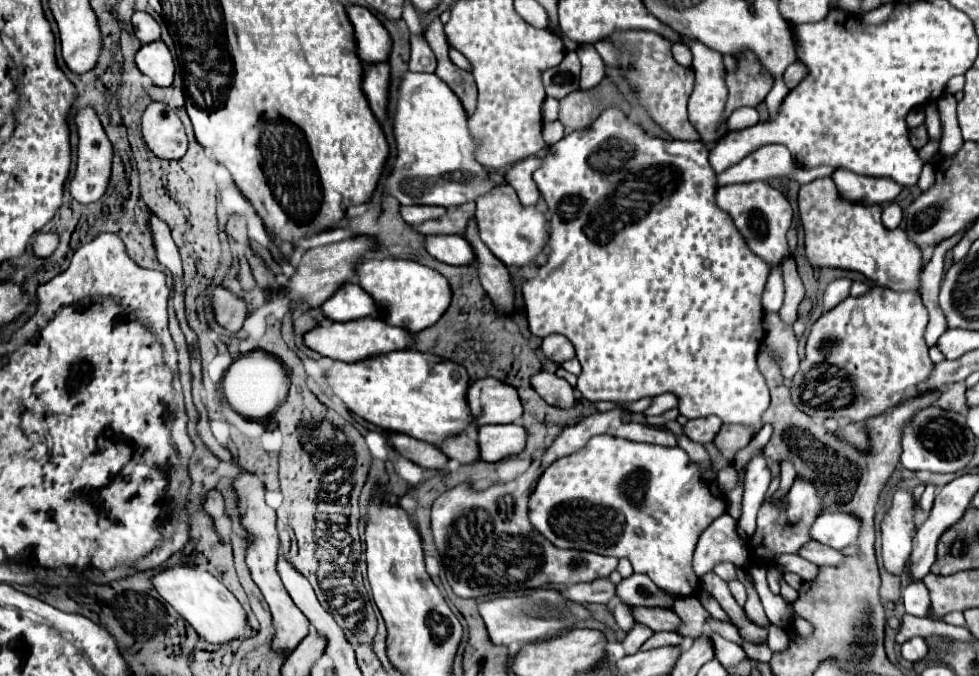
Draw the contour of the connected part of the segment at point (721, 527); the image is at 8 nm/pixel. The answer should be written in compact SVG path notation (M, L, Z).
M728 513L720 515L702 533L692 563L696 577L700 579L702 575L706 575L706 571L712 571L712 567L720 561L730 561L734 565L746 565L748 561L744 541L740 539L736 523Z

